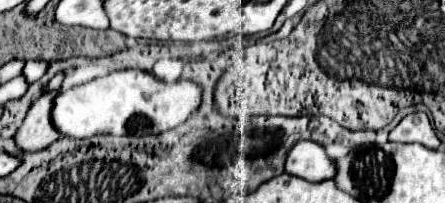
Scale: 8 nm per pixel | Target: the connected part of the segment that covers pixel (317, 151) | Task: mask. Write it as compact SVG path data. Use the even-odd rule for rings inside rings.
M298 143L286 157L284 173L306 181L326 181L334 175L334 161L318 143Z

